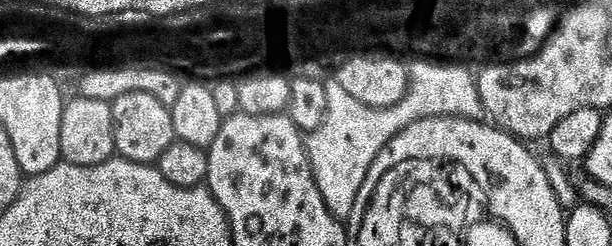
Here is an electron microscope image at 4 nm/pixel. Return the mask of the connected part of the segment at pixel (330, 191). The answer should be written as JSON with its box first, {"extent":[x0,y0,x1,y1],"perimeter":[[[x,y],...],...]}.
{"extent":[307,61,485,221],"perimeter":[[[417,61],[414,67],[408,68],[409,73],[409,92],[403,97],[403,101],[399,101],[399,105],[391,105],[387,109],[371,109],[367,105],[363,105],[363,101],[355,101],[355,97],[351,97],[351,93],[344,91],[335,81],[329,81],[325,83],[327,89],[327,117],[323,121],[323,125],[319,125],[319,129],[315,129],[307,139],[307,150],[309,152],[309,164],[313,170],[313,176],[319,187],[319,193],[323,195],[323,201],[327,205],[327,209],[330,211],[336,219],[342,221],[349,221],[349,218],[354,215],[359,207],[359,200],[361,199],[361,190],[363,189],[363,181],[367,181],[367,173],[371,169],[371,165],[379,157],[379,153],[386,147],[390,141],[398,135],[403,129],[407,129],[411,125],[415,125],[415,121],[420,119],[434,119],[435,117],[451,117],[452,119],[472,119],[474,121],[480,120],[485,115],[483,109],[483,101],[479,97],[479,89],[477,88],[477,75],[474,72],[469,72],[465,67],[457,67],[461,65],[451,65],[455,67],[444,67],[446,65],[441,61]]]}

